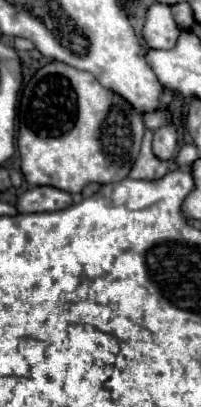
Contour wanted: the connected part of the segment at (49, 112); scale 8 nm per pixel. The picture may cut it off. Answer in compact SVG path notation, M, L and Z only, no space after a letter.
M49 62L39 68L21 92L17 148L21 154L21 172L31 186L47 184L75 194L81 192L83 186L89 182L119 182L129 176L133 158L139 156L143 132L143 116L123 96L101 86L93 74L77 70L63 62Z

